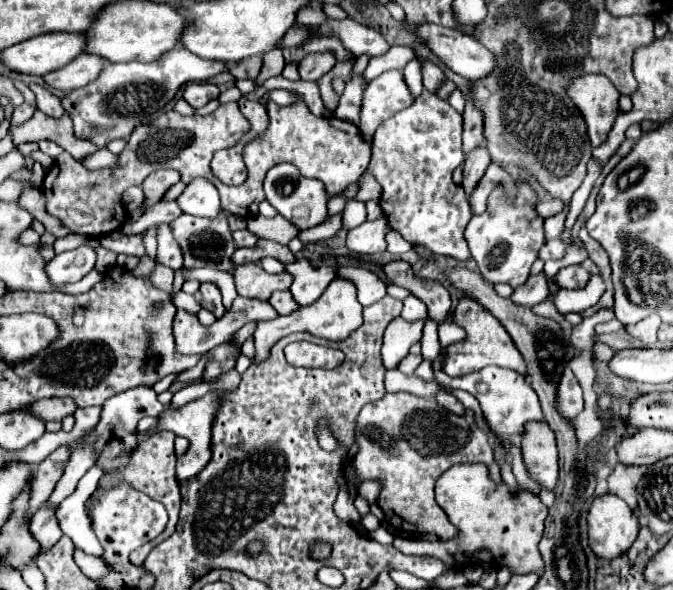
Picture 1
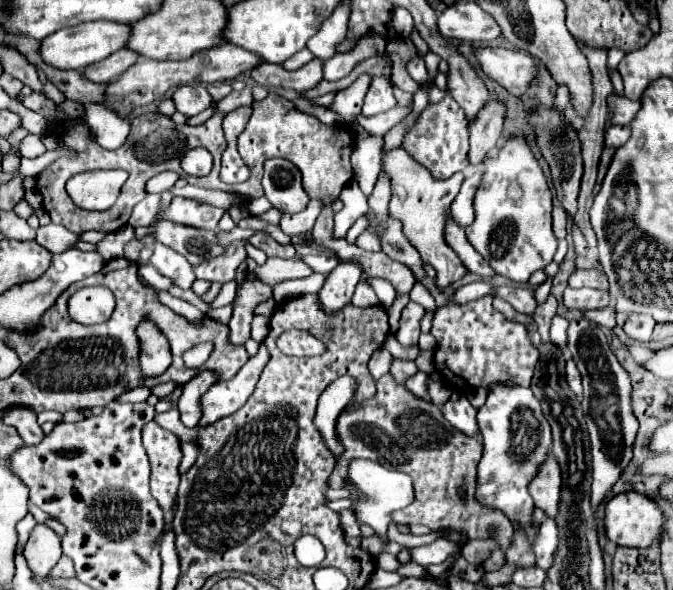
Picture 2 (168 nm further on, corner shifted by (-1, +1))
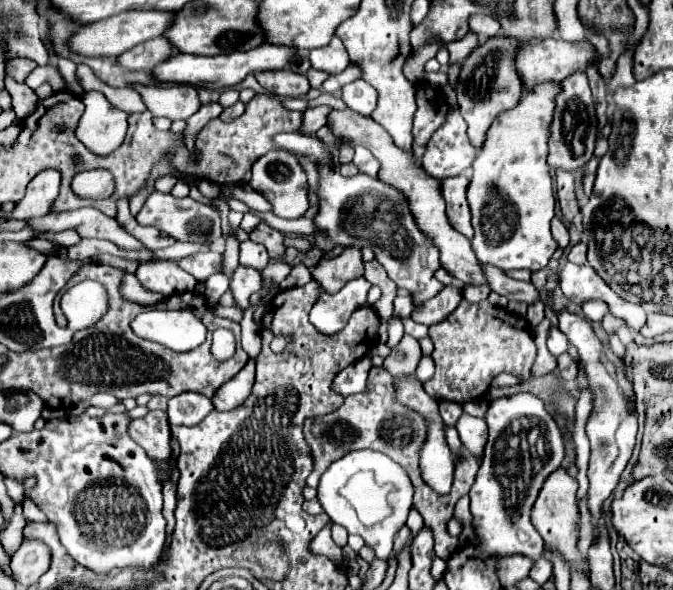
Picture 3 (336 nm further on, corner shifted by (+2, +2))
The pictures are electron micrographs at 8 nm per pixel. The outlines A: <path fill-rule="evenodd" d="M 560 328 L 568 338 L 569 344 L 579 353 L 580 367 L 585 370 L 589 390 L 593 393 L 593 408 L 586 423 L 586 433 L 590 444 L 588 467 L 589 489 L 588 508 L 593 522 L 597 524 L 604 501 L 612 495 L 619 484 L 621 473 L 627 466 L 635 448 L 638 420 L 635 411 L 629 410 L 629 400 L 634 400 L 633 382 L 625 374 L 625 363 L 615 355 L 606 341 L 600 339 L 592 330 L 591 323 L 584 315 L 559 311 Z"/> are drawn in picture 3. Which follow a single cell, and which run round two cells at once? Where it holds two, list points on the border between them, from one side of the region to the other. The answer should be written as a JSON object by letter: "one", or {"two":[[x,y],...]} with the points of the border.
{"A":"one"}

